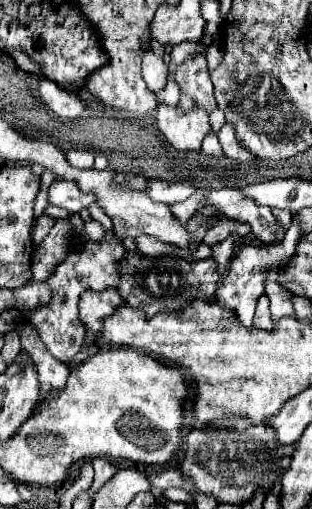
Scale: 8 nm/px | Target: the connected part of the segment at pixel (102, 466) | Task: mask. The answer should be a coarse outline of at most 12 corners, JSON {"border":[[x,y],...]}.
{"border":[[93,459],[95,489],[101,487],[119,465],[103,459]]}

